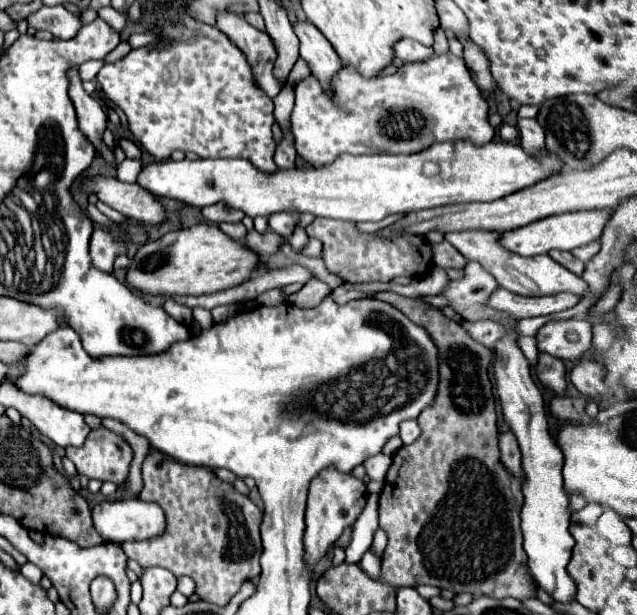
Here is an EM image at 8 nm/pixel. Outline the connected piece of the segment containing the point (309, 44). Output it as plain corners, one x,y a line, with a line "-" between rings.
298,21
294,25
294,33
300,39
300,57
308,61
312,73
320,79
320,83
326,87
336,69
340,69
338,53
332,49
330,41
312,25
310,21

